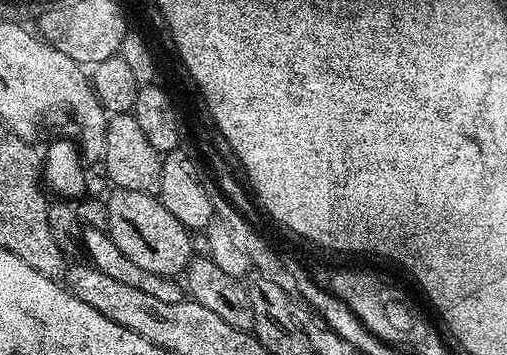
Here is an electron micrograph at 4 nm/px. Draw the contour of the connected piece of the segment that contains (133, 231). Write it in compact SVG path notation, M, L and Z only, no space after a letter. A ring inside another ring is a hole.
M115 189L108 192L105 197L105 232L111 236L113 243L132 263L137 263L137 267L142 267L145 271L153 271L153 275L162 277L175 277L182 274L183 268L193 256L191 250L192 234L159 201L158 196L151 193L142 193L141 191L125 191L124 189Z

